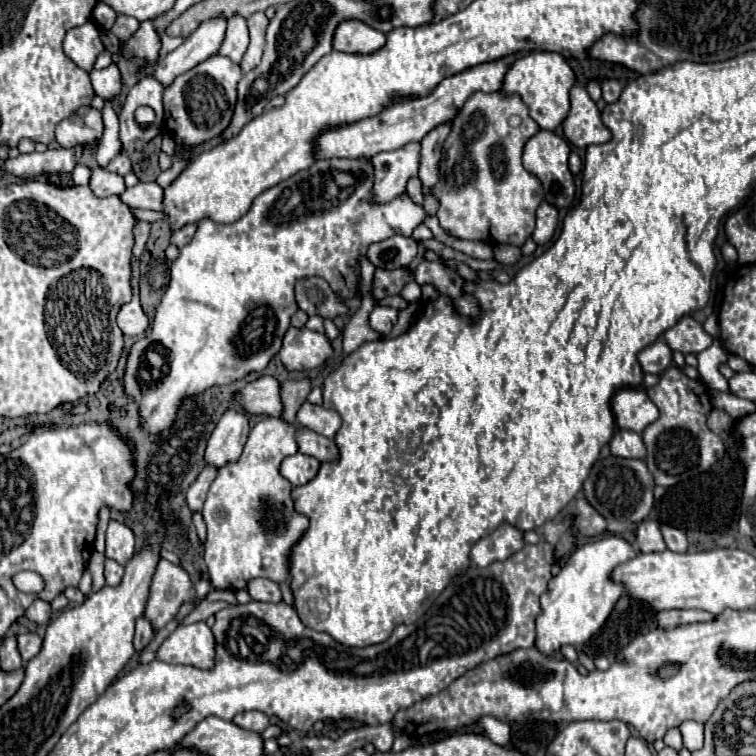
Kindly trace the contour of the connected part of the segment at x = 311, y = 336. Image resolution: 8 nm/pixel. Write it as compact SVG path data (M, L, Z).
M288 328L278 352L286 370L312 370L320 368L334 354L332 342L326 334L306 328Z

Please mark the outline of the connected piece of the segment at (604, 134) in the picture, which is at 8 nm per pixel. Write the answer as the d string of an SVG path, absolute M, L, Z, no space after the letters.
M574 86L570 90L570 114L562 122L564 136L578 148L590 144L602 144L610 140L610 130L602 124L600 112L582 86Z

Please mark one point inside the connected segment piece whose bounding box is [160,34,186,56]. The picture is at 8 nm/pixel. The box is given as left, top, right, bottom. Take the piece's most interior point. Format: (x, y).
(168, 44)

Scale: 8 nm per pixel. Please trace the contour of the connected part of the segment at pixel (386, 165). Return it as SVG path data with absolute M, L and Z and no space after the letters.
M408 144L394 152L380 152L370 158L374 166L372 202L392 202L396 194L402 194L410 176L418 174L420 144Z

